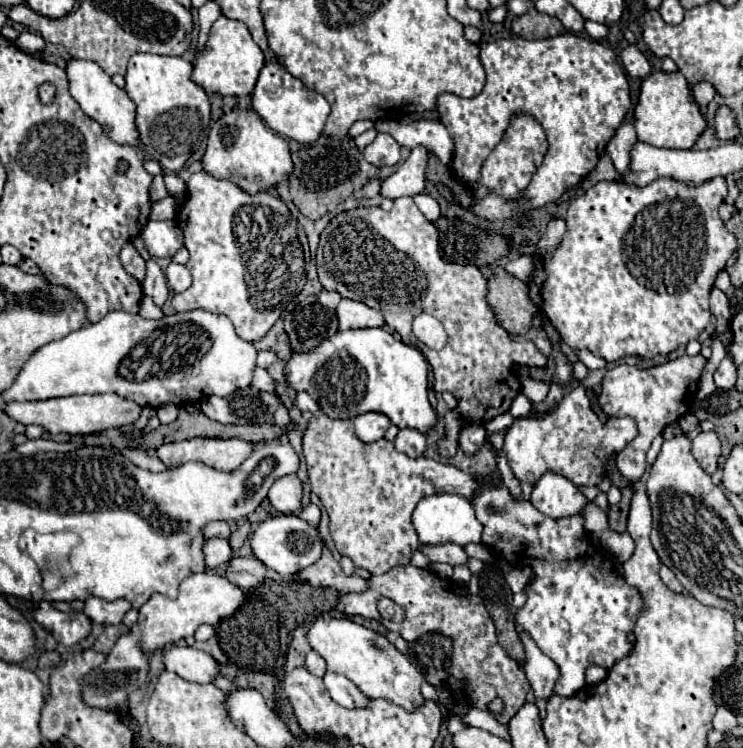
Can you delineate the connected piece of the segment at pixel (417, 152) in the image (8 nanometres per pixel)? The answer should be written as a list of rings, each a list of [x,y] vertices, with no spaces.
[[[417,146],[411,150],[411,156],[397,168],[395,174],[381,182],[383,198],[401,198],[417,196],[425,190],[425,168],[427,168],[427,148]]]

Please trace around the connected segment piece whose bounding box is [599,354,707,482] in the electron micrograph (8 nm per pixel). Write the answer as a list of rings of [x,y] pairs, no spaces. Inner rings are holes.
[[[701,354],[681,356],[677,360],[653,366],[651,370],[637,370],[627,364],[617,364],[605,374],[601,382],[603,390],[599,394],[599,404],[603,412],[607,416],[631,416],[639,426],[639,436],[631,444],[627,444],[625,450],[617,454],[617,468],[627,480],[637,482],[643,476],[645,454],[653,438],[659,436],[665,430],[665,426],[677,422],[687,412],[687,386],[689,386],[689,410],[691,410],[691,404],[695,402],[697,394],[697,382],[705,368],[705,362],[707,360]]]

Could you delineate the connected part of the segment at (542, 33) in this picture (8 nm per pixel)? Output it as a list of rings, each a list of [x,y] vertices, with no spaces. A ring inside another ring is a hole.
[[[527,8],[521,16],[515,16],[511,22],[511,34],[529,38],[529,40],[557,36],[563,32],[565,32],[565,28],[557,18],[541,14],[535,8]]]

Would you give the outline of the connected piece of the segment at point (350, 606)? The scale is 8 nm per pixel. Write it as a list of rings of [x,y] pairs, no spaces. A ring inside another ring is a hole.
[[[325,546],[323,556],[313,566],[305,568],[299,574],[299,578],[313,586],[333,586],[335,590],[339,590],[339,594],[347,592],[341,596],[341,602],[345,604],[345,614],[349,616],[381,620],[377,602],[379,598],[391,598],[395,604],[403,608],[405,618],[401,624],[385,622],[385,626],[389,630],[397,630],[407,642],[413,642],[427,632],[443,632],[445,636],[451,636],[453,638],[453,664],[449,668],[451,692],[455,694],[455,698],[465,698],[471,702],[471,706],[479,706],[483,710],[487,710],[487,704],[493,698],[503,698],[505,708],[501,714],[495,714],[501,724],[507,724],[507,720],[511,720],[511,716],[525,704],[525,696],[529,692],[525,672],[499,646],[493,620],[485,610],[481,596],[471,596],[467,586],[447,584],[447,580],[439,576],[435,576],[435,580],[427,584],[427,570],[415,568],[411,564],[395,566],[381,576],[371,576],[367,584],[361,576],[351,576],[351,574],[355,574],[355,564],[349,558],[341,558],[341,566],[339,566],[339,562],[331,556],[329,548]],[[439,580],[441,580],[441,588],[439,588]]]

